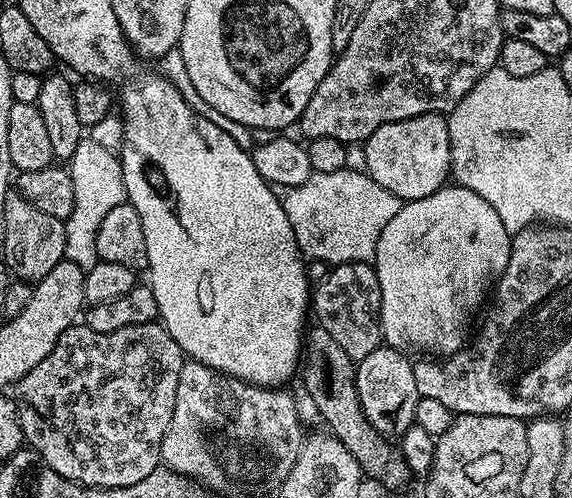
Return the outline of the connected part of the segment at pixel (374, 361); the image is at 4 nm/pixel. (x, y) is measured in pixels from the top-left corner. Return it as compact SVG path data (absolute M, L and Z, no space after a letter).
M383 343L378 349L369 351L369 355L365 355L365 359L356 364L355 386L369 423L384 437L398 439L410 425L415 424L420 396L417 382L413 380L412 358L403 350L392 349L390 345Z

